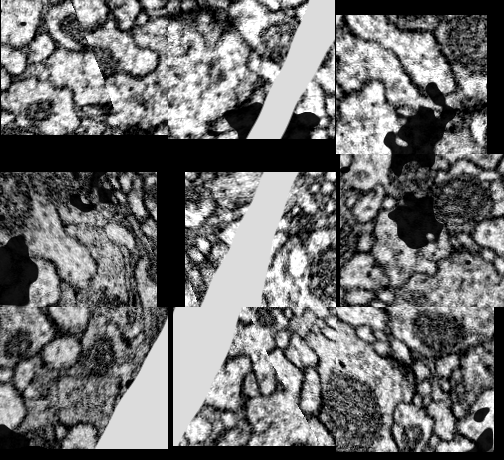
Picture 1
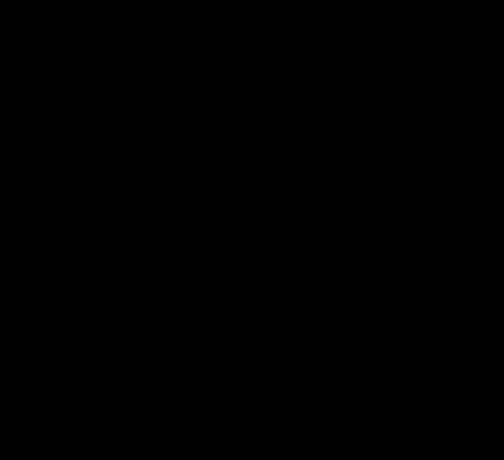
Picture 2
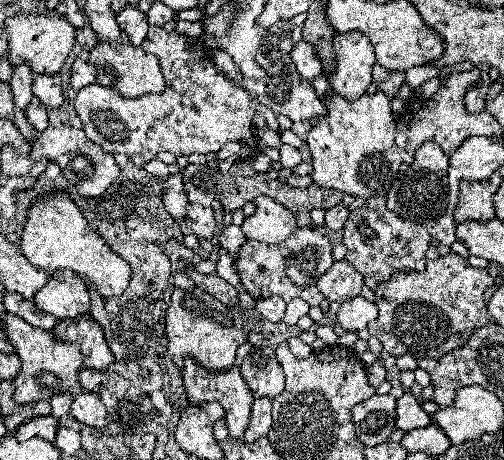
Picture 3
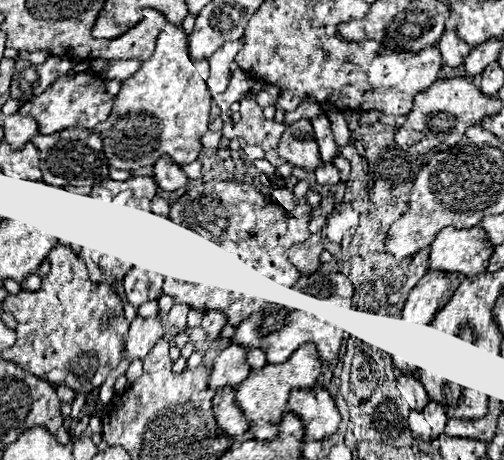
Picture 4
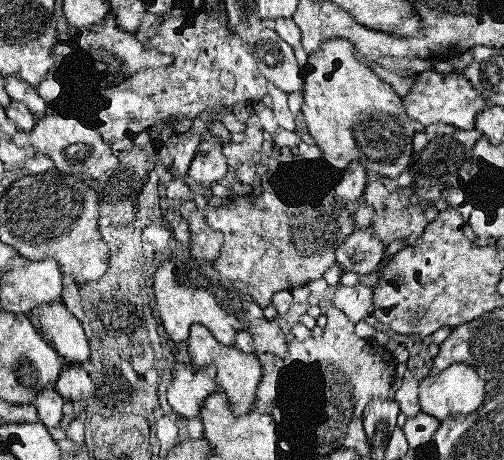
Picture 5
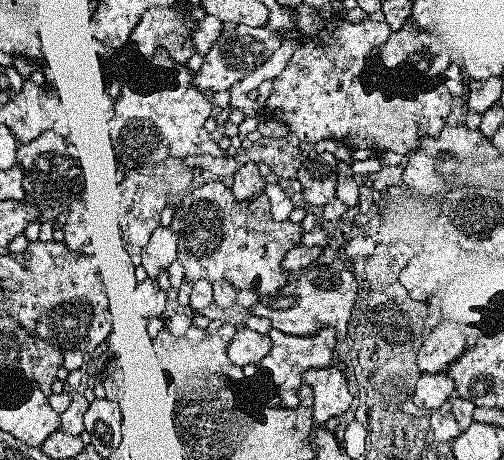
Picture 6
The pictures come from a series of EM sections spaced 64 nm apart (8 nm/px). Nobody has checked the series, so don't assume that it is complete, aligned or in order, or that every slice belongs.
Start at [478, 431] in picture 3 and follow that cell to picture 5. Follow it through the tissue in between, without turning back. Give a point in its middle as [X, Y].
[453, 389]

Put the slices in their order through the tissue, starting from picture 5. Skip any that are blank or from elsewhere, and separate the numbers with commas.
5, 4, 1, 6, 3

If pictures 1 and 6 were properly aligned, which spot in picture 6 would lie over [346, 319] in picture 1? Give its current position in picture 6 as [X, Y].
[162, 308]

